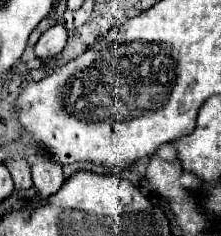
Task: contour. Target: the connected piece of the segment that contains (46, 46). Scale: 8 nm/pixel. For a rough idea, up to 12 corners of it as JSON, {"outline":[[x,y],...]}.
{"outline":[[61,23],[49,27],[35,45],[41,61],[59,55],[67,43]]}

